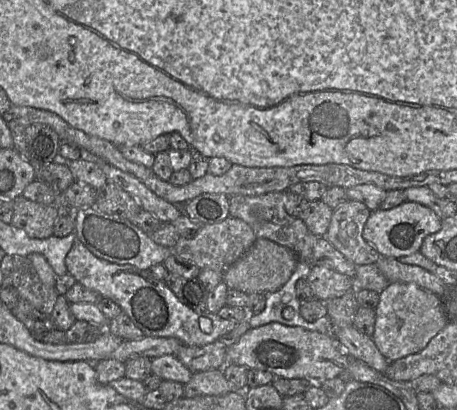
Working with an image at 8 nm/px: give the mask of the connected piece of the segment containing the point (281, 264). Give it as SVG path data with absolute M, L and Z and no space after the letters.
M258 238L222 275L228 289L245 294L276 292L289 280L298 265L296 255L287 247L271 240Z

